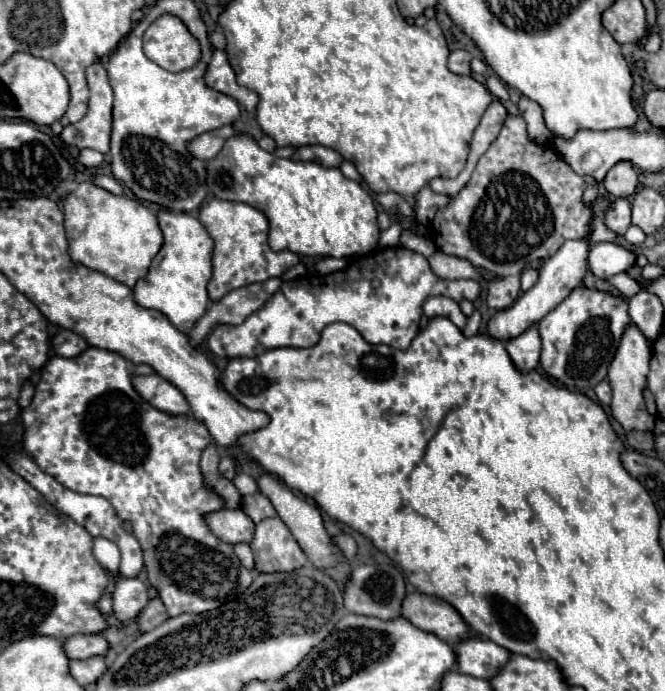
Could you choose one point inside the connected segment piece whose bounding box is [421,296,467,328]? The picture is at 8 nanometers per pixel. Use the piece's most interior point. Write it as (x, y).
(434, 305)

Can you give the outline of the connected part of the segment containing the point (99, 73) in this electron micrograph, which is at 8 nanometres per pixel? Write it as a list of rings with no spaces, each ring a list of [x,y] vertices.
[[[95,62],[91,64],[87,70],[87,86],[89,86],[89,108],[87,108],[87,114],[71,124],[71,126],[65,126],[63,132],[61,132],[61,140],[69,146],[75,146],[79,150],[83,148],[91,148],[91,150],[97,150],[97,152],[103,152],[107,154],[109,152],[109,134],[111,134],[111,110],[113,110],[113,90],[107,82],[107,72],[103,68],[101,62]]]

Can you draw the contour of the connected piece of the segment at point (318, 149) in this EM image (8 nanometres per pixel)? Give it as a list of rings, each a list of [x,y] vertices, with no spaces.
[[[301,146],[293,158],[311,158],[321,166],[335,166],[335,168],[339,168],[339,164],[343,162],[343,156],[327,146]]]

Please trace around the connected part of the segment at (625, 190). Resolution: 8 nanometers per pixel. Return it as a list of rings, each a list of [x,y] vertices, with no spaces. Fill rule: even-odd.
[[[629,160],[617,162],[605,176],[603,186],[609,194],[615,194],[615,198],[631,196],[637,188],[637,170]]]

